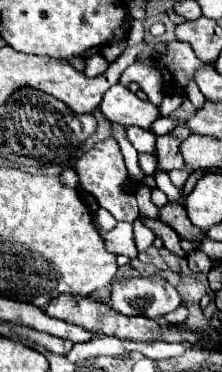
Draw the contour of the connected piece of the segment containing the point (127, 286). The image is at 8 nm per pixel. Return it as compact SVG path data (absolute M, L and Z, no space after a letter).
M160 276L126 278L112 284L110 306L126 316L162 318L182 304L178 290Z

